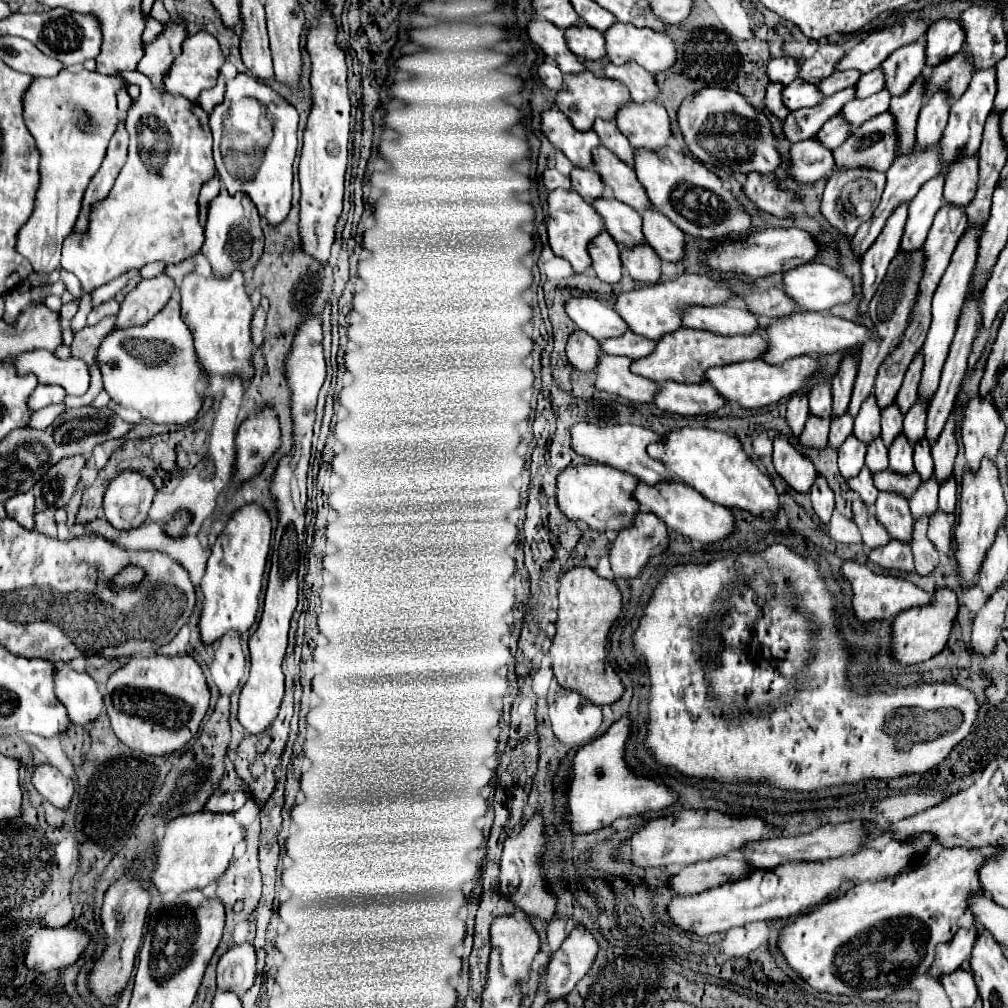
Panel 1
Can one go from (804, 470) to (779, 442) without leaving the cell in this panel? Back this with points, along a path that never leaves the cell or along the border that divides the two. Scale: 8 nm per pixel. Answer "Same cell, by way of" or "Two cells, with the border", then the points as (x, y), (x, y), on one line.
Same cell, by way of (792, 457)

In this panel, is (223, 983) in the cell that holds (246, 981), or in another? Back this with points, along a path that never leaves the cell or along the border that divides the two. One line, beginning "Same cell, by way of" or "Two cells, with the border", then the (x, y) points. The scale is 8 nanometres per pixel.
Same cell, by way of (235, 982)

